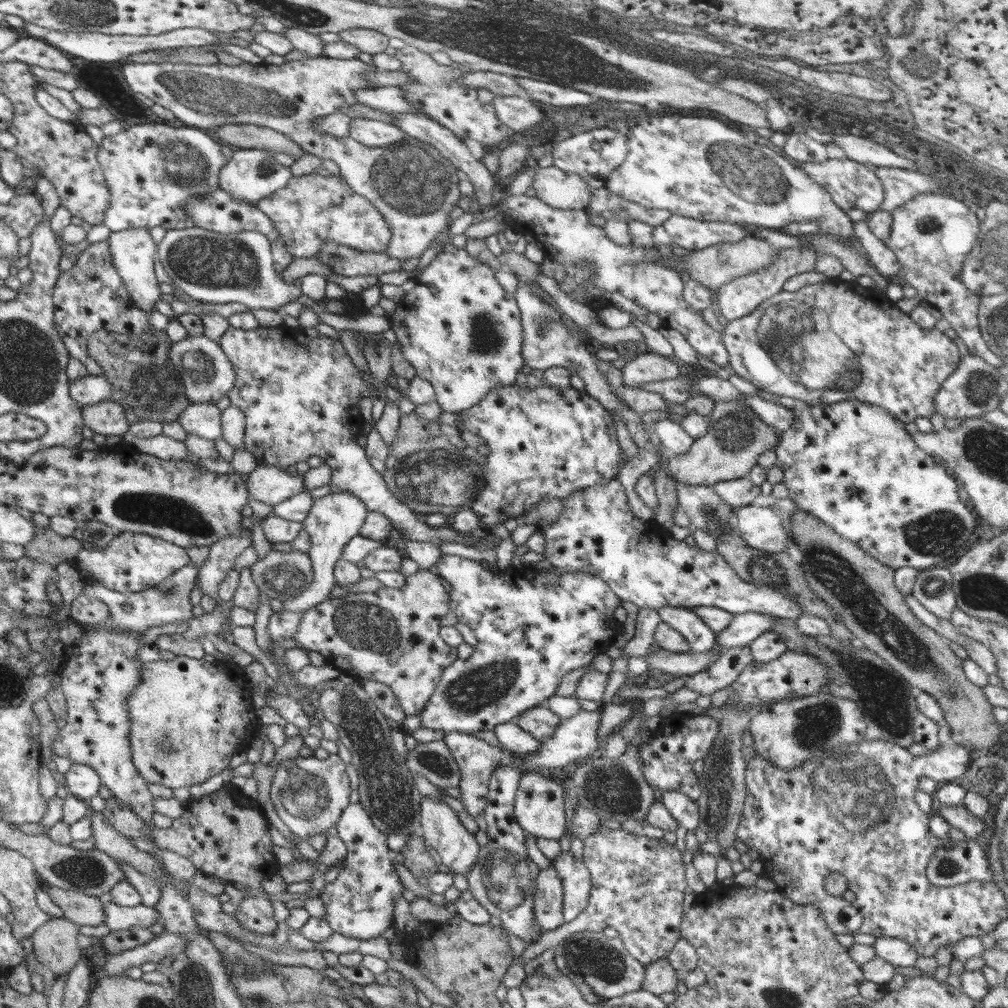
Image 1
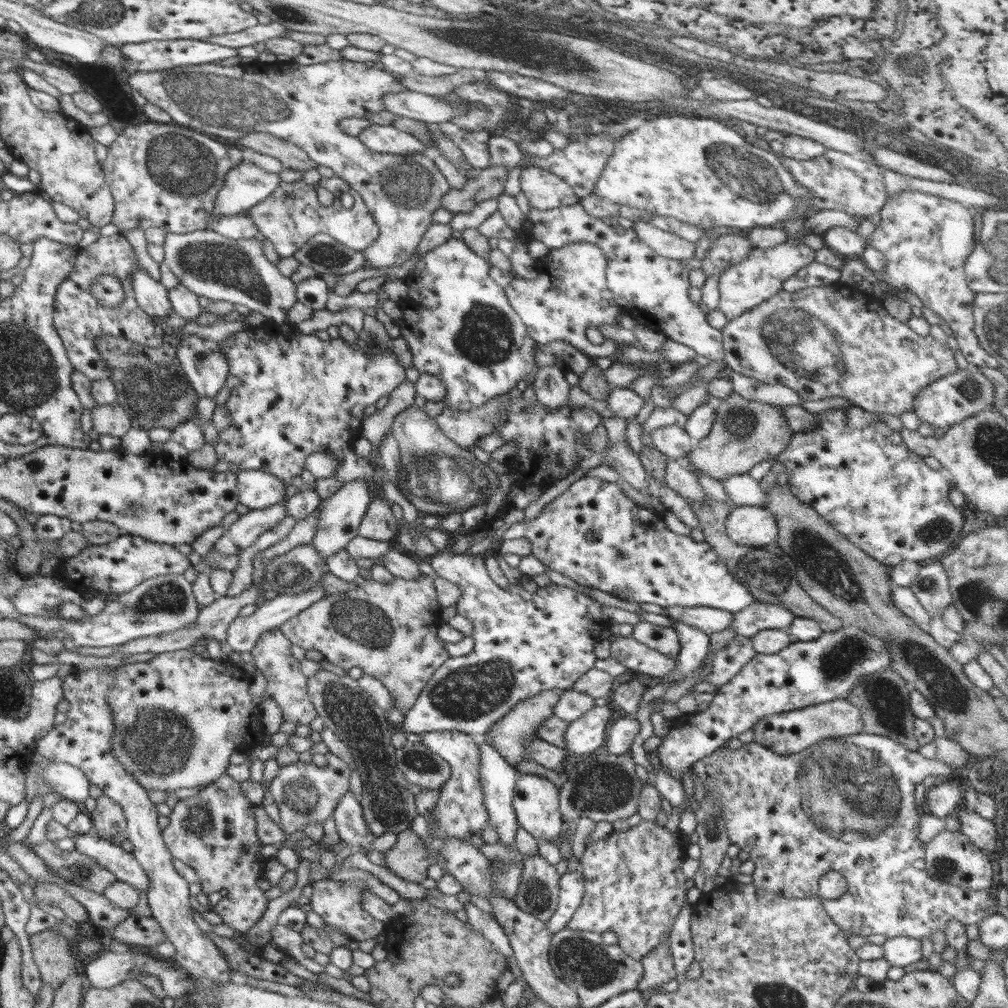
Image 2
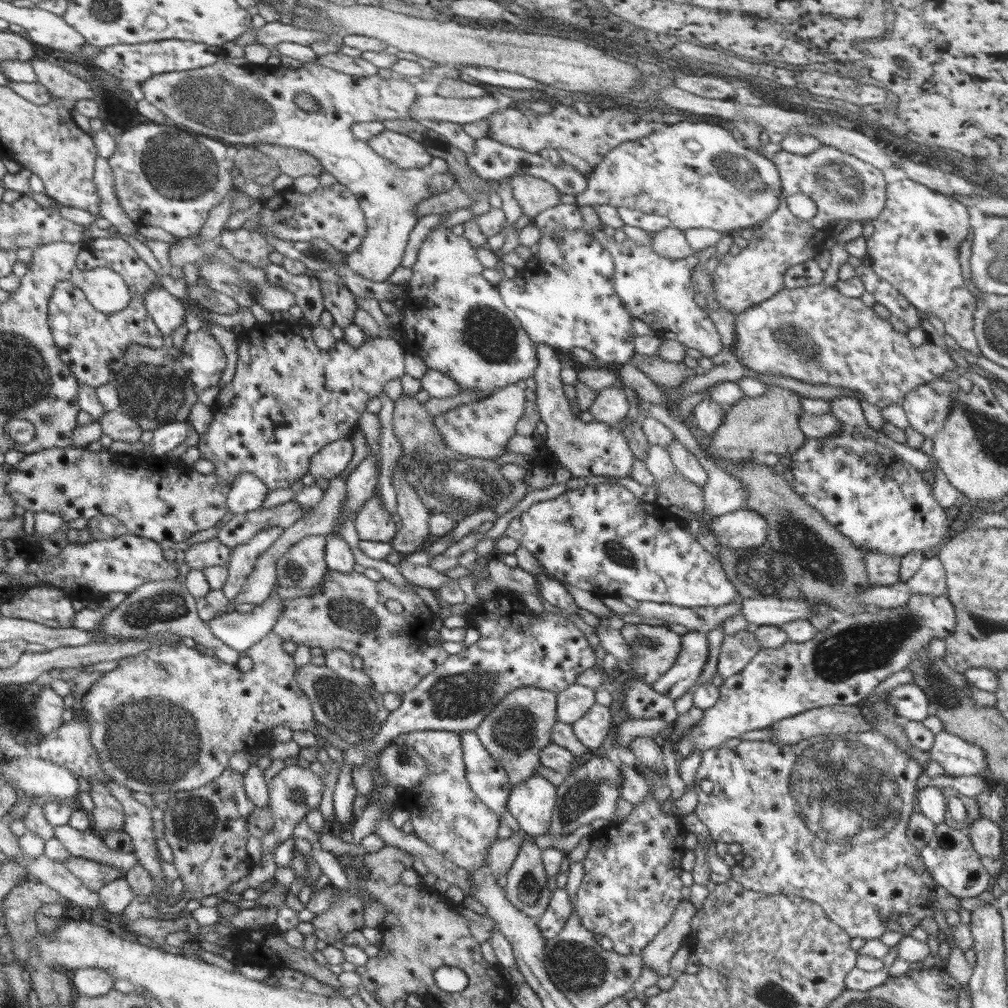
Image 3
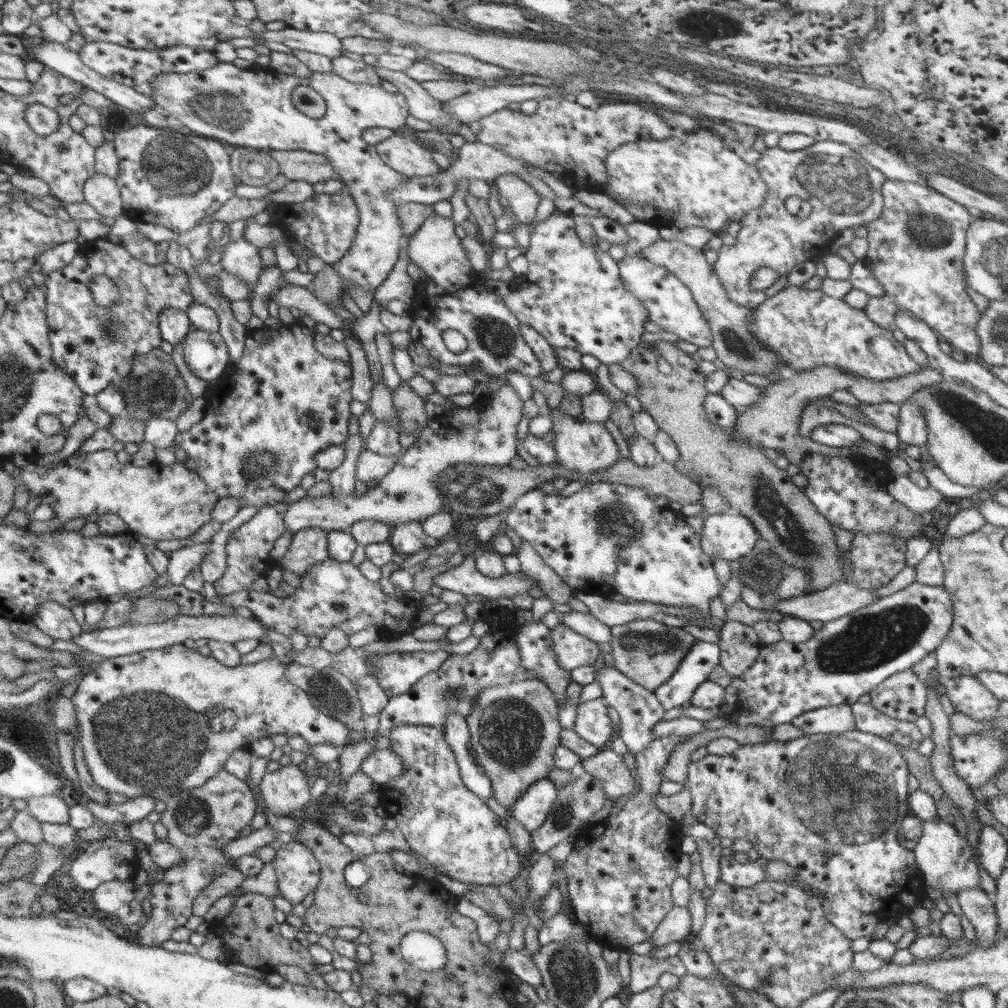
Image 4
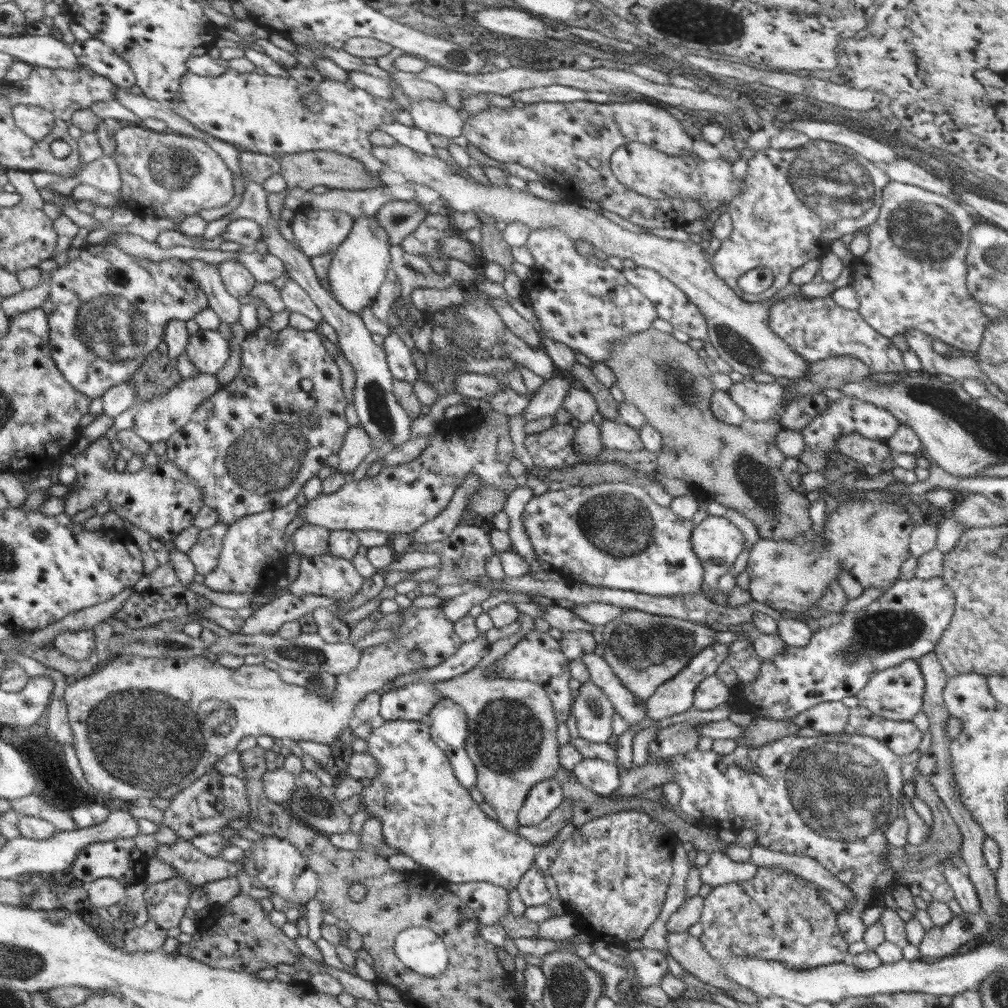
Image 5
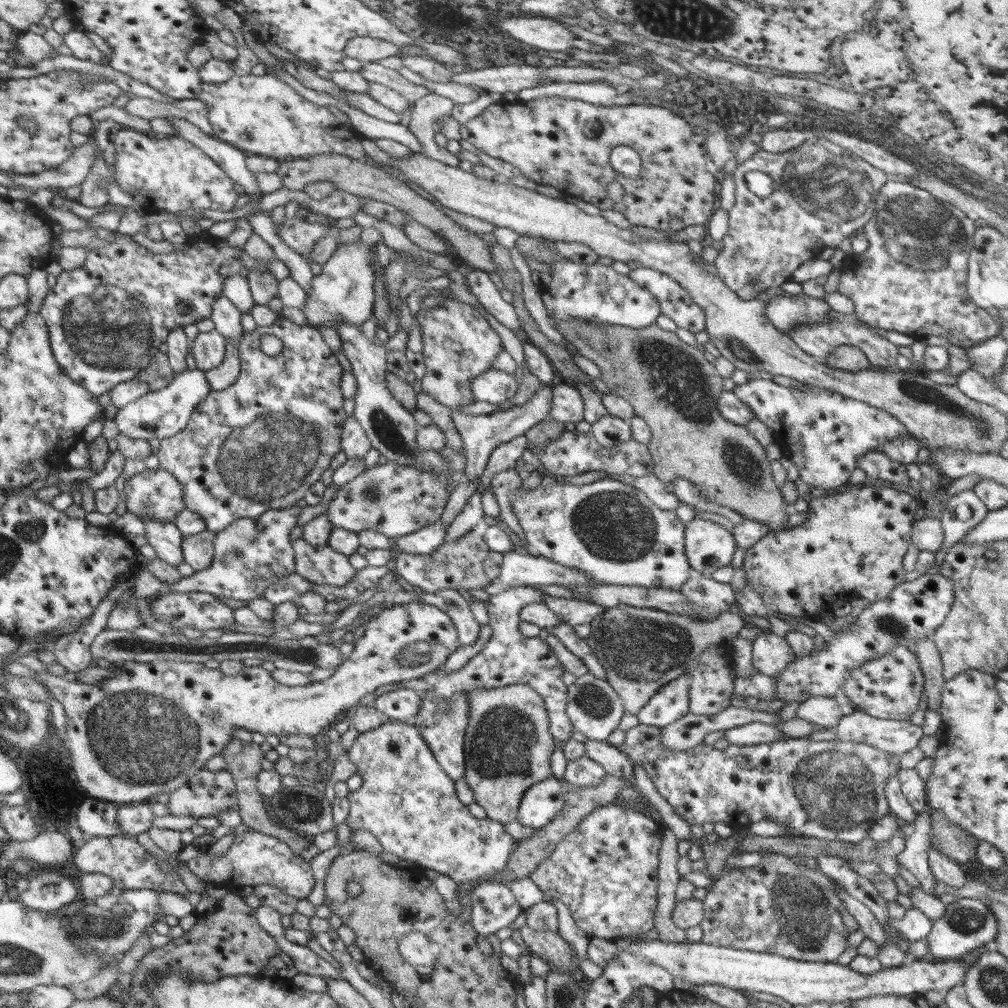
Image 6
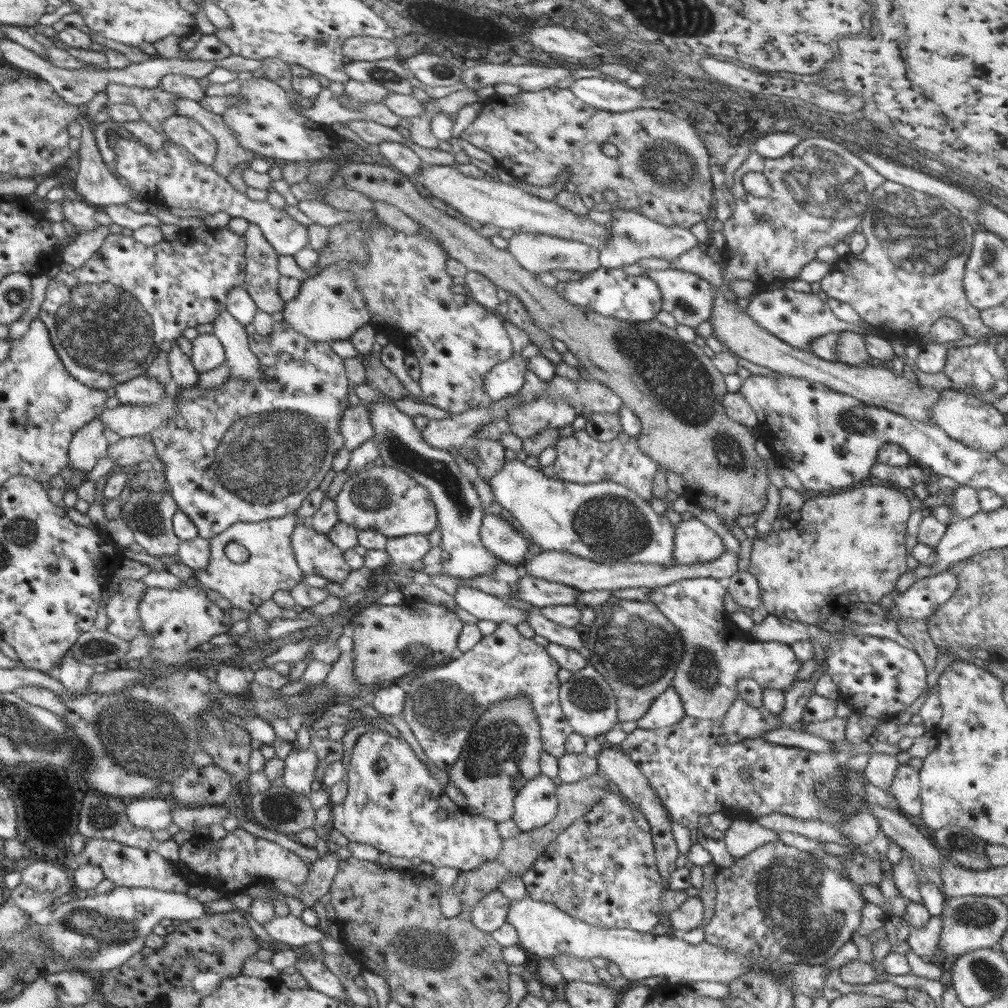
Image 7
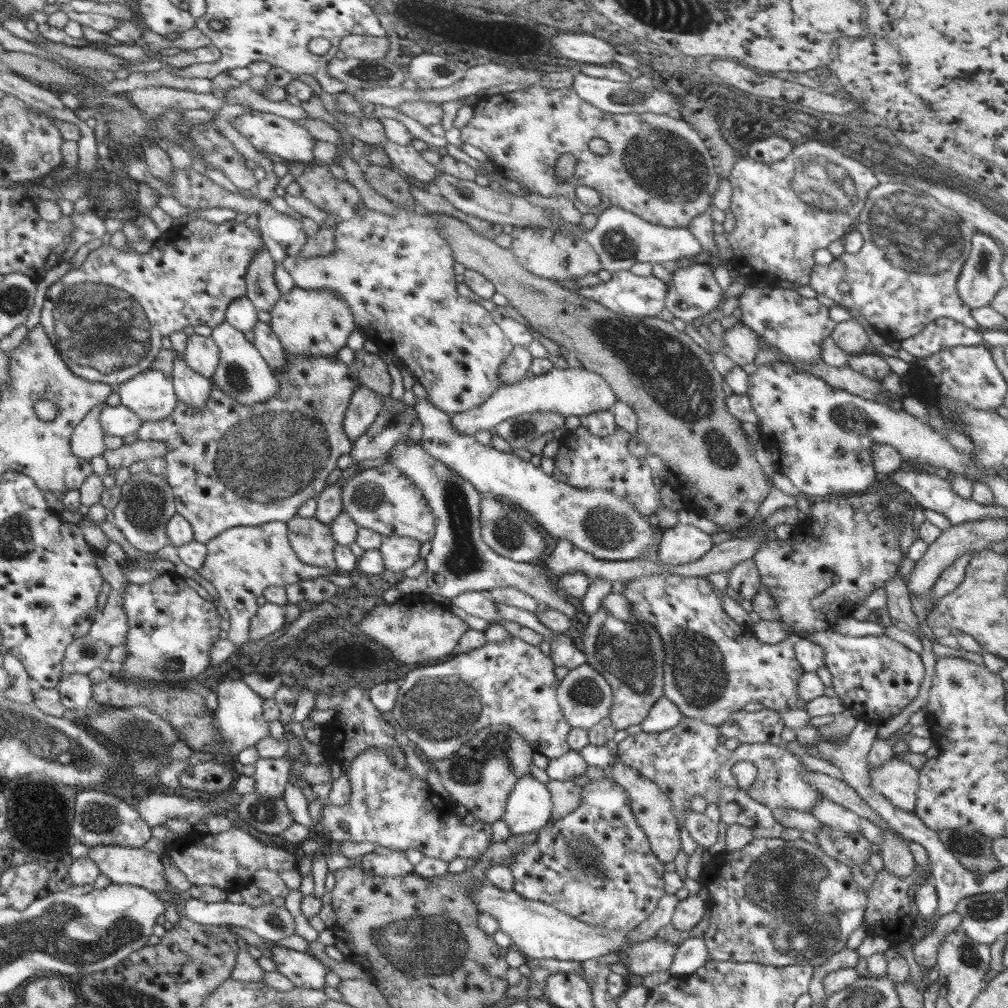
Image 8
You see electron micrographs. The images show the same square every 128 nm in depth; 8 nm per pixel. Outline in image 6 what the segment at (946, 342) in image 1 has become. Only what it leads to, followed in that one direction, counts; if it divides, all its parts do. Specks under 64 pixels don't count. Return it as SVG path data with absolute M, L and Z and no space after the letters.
M831 309L830 323L804 324L804 326L798 326L798 328L790 330L788 336L794 340L800 349L821 361L825 361L836 346L848 344L860 348L866 354L866 358L873 368L880 370L896 369L896 357L899 354L898 347L874 332L868 325L862 323L854 313L845 315Z

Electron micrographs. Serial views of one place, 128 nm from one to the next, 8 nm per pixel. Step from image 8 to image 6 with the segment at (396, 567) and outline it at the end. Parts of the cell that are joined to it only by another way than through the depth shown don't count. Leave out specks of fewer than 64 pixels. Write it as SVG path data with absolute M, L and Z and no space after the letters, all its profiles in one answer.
M437 521L426 526L426 528L420 528L416 532L394 538L393 547L400 552L406 552L406 554L432 554L444 543L446 529L448 529L448 526Z

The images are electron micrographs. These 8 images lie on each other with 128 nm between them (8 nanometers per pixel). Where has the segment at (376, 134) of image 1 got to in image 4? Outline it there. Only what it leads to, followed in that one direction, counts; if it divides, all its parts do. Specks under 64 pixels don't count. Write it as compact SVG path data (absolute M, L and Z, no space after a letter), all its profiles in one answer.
M398 133L388 140L375 145L378 156L384 164L400 172L407 178L435 176L442 172L442 167L433 159L430 150L424 146L402 137Z

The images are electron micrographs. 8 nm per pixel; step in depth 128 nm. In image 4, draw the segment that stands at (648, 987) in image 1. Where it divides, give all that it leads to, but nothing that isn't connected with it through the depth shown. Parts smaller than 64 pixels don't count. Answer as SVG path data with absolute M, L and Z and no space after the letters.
M673 906L656 927L650 941L652 949L679 941L692 932L692 916L687 907Z

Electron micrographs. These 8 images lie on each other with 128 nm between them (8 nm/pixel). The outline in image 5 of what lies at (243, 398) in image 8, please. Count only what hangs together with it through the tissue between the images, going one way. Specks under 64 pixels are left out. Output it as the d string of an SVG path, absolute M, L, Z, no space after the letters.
M197 259L188 262L195 271L201 291L207 296L208 307L218 316L220 322L230 327L239 322L240 308L243 305L226 291L216 266Z

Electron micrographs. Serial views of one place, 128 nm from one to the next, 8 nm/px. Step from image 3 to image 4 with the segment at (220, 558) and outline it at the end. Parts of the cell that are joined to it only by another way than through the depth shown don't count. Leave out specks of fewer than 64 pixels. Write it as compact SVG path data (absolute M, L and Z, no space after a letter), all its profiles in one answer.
M208 542L172 551L168 560L168 569L163 576L164 580L173 585L182 585L192 569L200 568L200 561L206 555L206 551L208 551Z

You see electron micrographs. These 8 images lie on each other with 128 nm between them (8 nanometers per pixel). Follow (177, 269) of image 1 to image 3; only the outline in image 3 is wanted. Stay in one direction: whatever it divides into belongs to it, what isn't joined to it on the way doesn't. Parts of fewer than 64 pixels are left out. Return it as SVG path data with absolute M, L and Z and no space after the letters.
M189 237L181 239L175 245L170 245L171 265L183 267L184 264L194 264L199 267L199 276L206 279L209 288L222 292L230 296L239 306L250 308L254 303L260 303L266 311L274 313L279 311L286 316L286 312L296 305L294 296L280 286L270 285L265 280L263 269L249 266L245 263L236 261L226 249L224 249L218 240L209 241L202 245L195 244L195 238Z

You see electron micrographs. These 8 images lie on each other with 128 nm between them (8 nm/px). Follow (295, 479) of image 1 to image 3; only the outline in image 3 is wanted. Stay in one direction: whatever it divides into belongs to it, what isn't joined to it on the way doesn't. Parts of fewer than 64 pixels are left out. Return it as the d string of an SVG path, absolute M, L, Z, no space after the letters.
M238 474L231 482L230 492L226 497L227 512L233 515L247 514L261 508L268 493L266 484L254 474Z

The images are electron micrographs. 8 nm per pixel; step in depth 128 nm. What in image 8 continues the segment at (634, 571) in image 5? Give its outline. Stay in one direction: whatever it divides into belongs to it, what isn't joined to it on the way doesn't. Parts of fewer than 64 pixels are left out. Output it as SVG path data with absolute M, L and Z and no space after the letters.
M417 398L414 409L418 412L418 418L422 422L422 448L438 462L442 462L446 468L456 472L458 476L468 480L476 490L490 492L495 496L503 496L512 504L525 509L534 519L551 535L556 542L558 539L570 540L576 548L594 555L594 558L606 561L631 561L650 551L652 546L660 541L662 529L660 526L651 526L645 517L642 517L635 509L624 500L622 496L616 496L610 490L578 490L570 484L558 482L554 477L542 471L541 467L535 467L532 463L514 455L512 452L497 450L492 445L485 446L476 441L474 435L460 433L454 429L450 414L436 408L428 399Z

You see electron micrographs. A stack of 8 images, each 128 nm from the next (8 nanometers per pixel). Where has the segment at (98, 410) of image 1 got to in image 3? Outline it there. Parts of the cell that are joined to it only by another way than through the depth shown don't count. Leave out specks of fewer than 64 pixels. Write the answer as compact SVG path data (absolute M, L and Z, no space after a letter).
M106 410L98 421L102 426L102 432L110 436L113 441L136 442L143 433L136 419L118 410Z

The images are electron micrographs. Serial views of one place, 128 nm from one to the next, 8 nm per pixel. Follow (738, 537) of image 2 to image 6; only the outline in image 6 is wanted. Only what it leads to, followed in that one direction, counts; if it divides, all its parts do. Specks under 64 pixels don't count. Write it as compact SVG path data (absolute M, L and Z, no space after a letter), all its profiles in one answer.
M694 518L684 525L684 552L691 570L710 574L730 563L736 548L732 532L722 525L700 518Z

